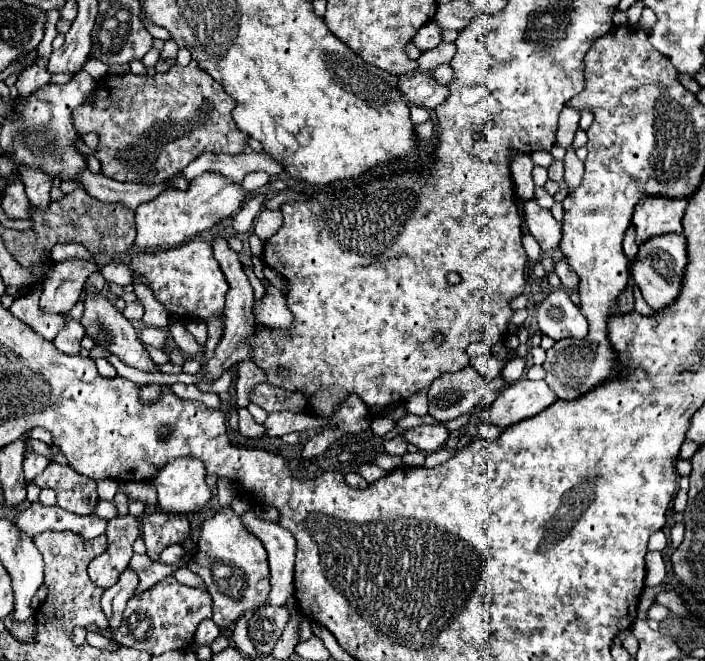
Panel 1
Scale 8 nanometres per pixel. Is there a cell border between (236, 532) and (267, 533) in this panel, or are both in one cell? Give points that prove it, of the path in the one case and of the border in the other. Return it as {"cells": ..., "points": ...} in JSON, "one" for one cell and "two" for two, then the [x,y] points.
{"cells":"two","points":[[241,516],[242,523],[260,539],[267,551],[271,575],[269,604]]}

